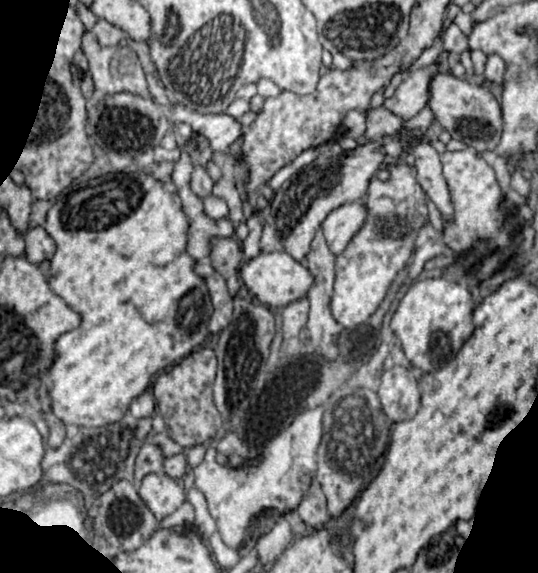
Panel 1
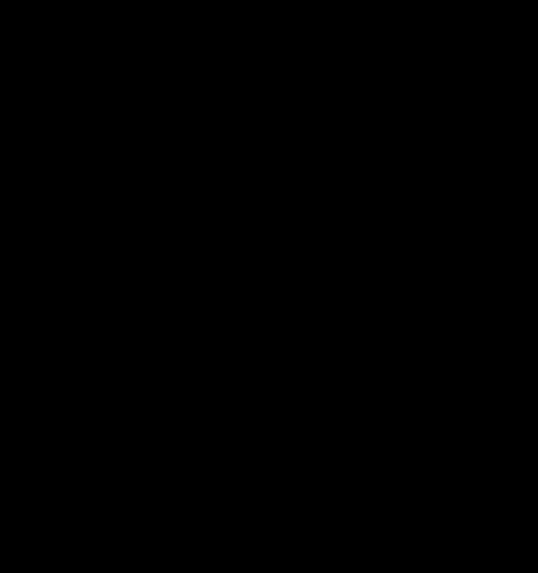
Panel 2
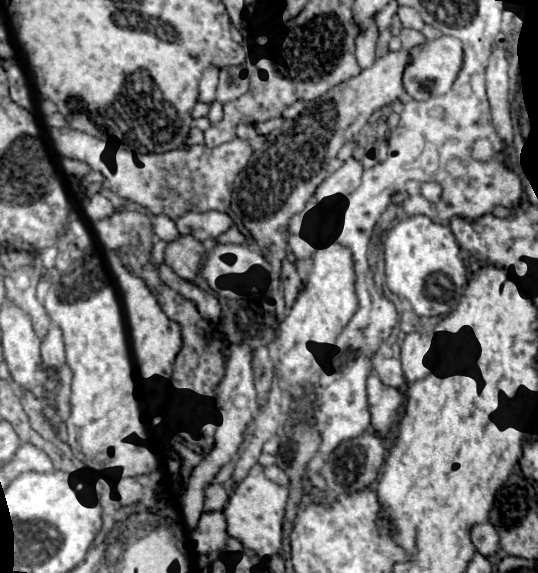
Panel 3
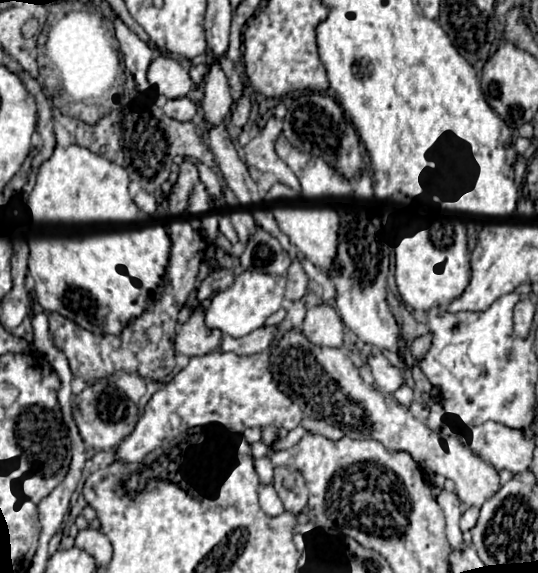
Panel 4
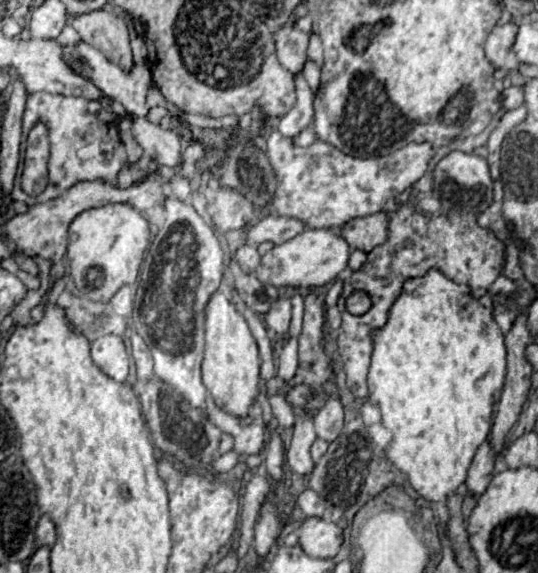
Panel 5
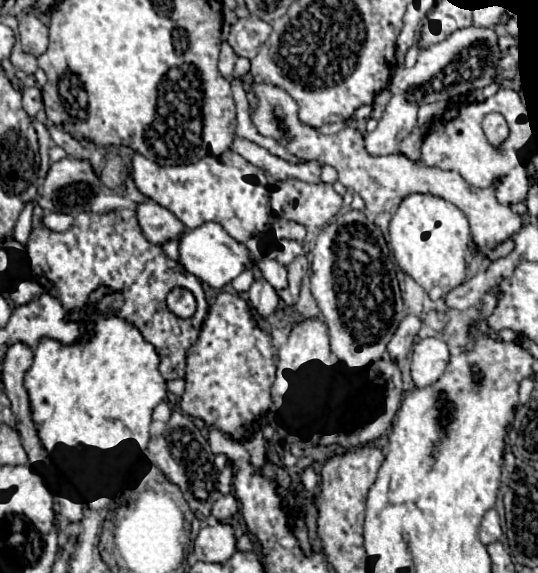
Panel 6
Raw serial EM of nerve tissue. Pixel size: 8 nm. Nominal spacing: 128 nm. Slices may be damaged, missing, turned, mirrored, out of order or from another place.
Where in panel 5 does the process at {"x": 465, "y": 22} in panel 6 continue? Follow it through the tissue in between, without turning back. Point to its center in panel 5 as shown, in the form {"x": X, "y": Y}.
{"x": 100, "y": 29}

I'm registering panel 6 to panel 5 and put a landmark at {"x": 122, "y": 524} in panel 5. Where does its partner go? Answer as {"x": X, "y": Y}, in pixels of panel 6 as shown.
{"x": 415, "y": 524}

